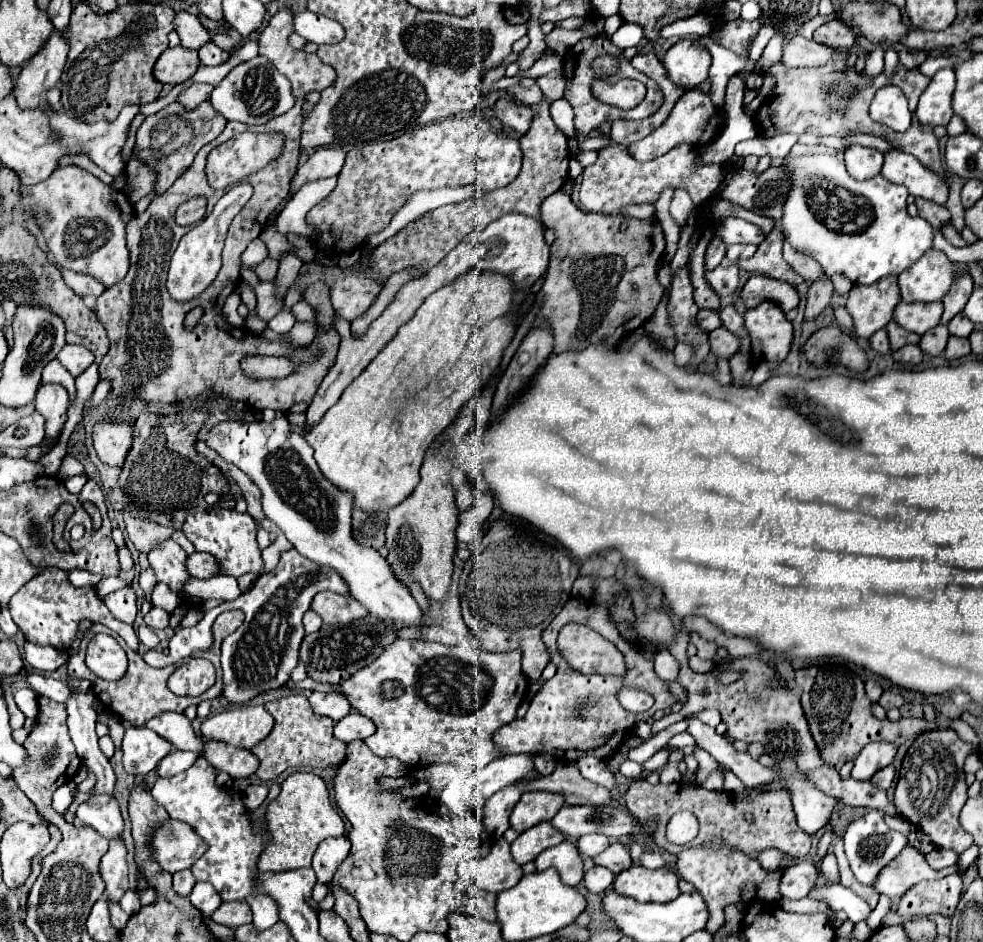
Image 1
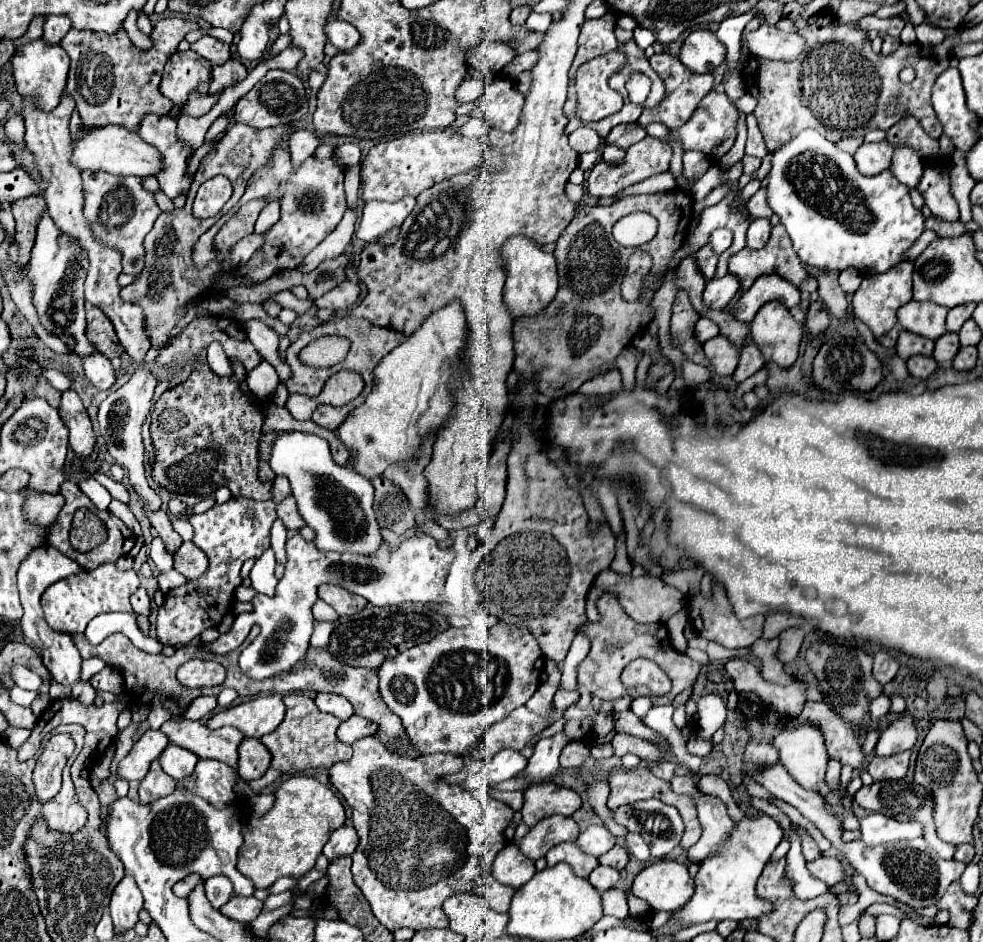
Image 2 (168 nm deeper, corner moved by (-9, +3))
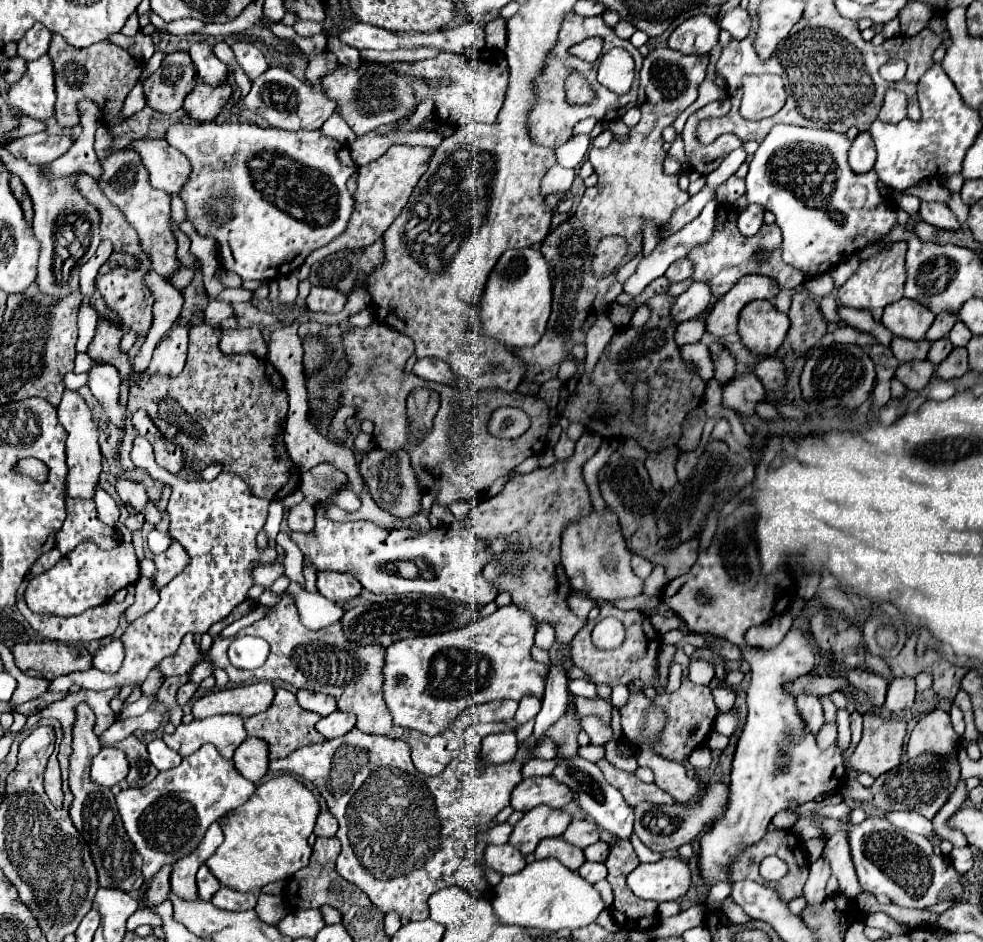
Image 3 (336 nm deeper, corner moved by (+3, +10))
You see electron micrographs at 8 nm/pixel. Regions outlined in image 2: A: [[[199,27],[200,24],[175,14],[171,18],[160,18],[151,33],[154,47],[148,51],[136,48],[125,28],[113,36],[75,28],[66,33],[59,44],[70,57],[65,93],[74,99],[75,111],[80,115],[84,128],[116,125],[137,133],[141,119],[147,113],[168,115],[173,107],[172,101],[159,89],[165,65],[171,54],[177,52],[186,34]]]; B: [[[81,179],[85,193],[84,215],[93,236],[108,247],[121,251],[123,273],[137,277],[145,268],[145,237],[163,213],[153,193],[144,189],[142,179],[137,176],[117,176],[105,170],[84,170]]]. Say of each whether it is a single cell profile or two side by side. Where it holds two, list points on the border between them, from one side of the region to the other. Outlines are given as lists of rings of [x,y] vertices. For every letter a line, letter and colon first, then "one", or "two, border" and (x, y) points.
A: one
B: one

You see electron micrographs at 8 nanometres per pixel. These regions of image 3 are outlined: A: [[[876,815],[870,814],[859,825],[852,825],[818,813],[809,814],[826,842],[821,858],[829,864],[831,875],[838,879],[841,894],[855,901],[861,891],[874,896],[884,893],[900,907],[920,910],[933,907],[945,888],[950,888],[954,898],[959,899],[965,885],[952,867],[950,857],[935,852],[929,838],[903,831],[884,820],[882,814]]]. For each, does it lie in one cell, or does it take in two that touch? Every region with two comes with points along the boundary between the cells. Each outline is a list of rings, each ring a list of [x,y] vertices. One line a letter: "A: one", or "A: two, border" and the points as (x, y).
A: two, border (825, 840), (839, 830), (844, 832), (847, 838), (848, 852), (861, 890)

